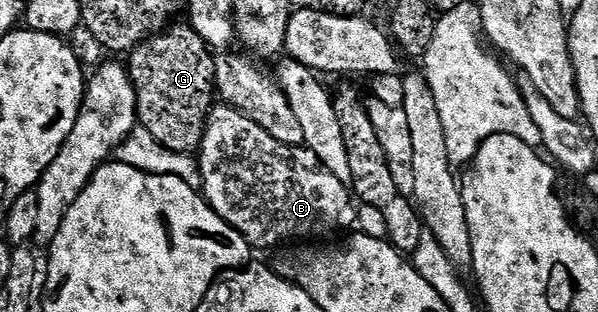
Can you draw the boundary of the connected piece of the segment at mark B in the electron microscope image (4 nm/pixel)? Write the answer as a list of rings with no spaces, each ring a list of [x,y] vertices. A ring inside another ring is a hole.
[[[230,106],[212,107],[207,115],[207,128],[203,132],[203,143],[197,153],[201,178],[203,179],[202,195],[211,209],[229,226],[233,226],[251,244],[252,249],[278,249],[288,242],[303,242],[307,236],[323,236],[326,232],[335,232],[338,228],[347,228],[356,223],[357,204],[353,192],[343,184],[306,146],[296,146],[277,142],[273,134],[261,130],[245,114]]]

